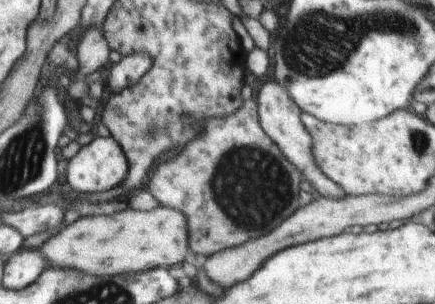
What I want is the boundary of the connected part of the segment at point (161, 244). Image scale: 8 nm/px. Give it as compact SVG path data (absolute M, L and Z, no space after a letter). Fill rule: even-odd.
M160 204L152 211L127 210L113 215L84 216L62 228L39 248L49 265L99 276L135 274L181 265L191 250L189 219L178 208Z

